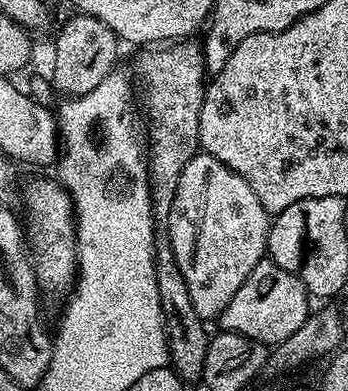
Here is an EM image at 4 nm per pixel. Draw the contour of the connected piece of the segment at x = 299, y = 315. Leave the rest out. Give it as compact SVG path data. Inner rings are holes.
M264 260L257 264L257 268L253 268L253 272L249 272L245 284L237 288L233 300L229 300L217 322L223 325L220 327L228 334L249 336L264 344L278 344L289 340L289 336L293 336L293 332L297 332L297 328L307 322L307 302L307 289L296 274L285 272L285 268L276 262Z

